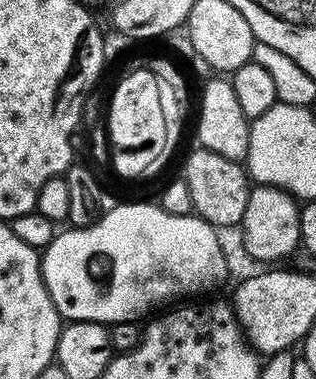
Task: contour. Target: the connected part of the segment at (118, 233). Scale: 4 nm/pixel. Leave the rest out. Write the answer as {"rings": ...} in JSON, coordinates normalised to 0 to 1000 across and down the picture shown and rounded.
{"rings":[[[399,533],[389,538],[389,544],[361,544],[351,549],[348,557],[339,559],[335,567],[329,562],[320,570],[304,573],[304,578],[285,588],[278,596],[253,596],[244,602],[212,602],[215,607],[203,609],[196,617],[193,612],[174,615],[171,631],[165,633],[165,644],[152,644],[146,649],[146,657],[130,662],[127,678],[133,686],[133,736],[139,739],[139,749],[152,760],[152,770],[165,781],[165,792],[177,802],[177,813],[184,815],[184,826],[196,831],[199,842],[218,844],[225,850],[316,850],[326,855],[351,855],[348,850],[361,850],[358,855],[411,855],[421,852],[427,844],[424,839],[449,839],[459,842],[465,831],[478,826],[472,823],[475,815],[484,813],[484,807],[513,807],[522,810],[528,802],[547,799],[554,792],[547,786],[563,786],[573,781],[573,776],[614,776],[601,781],[639,781],[649,776],[639,776],[649,770],[649,765],[665,765],[674,760],[674,755],[690,755],[699,749],[703,741],[715,734],[715,670],[709,662],[703,662],[703,639],[696,631],[690,631],[693,609],[684,604],[684,599],[674,596],[668,586],[652,586],[646,578],[617,570],[611,562],[585,565],[582,570],[557,570],[554,565],[538,565],[525,557],[525,551],[516,549],[506,538],[491,538],[487,544],[475,533]]]}

